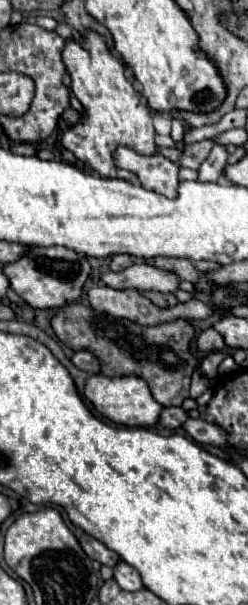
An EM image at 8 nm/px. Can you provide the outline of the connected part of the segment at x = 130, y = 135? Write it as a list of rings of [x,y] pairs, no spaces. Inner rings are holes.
[[[85,33],[83,41],[69,39],[63,51],[63,61],[71,75],[71,91],[86,111],[81,121],[63,135],[63,145],[101,177],[125,179],[135,183],[135,173],[115,167],[113,153],[117,147],[129,147],[139,155],[155,153],[155,127],[149,107],[139,101],[133,85],[125,77],[125,67],[111,55],[103,37],[99,37],[97,33]]]

